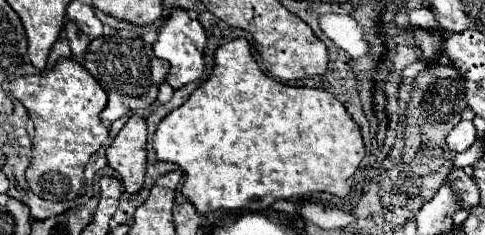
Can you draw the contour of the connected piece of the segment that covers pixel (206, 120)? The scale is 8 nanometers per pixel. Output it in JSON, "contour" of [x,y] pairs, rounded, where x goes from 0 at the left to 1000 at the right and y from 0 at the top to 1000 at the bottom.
{"contour":[[[489,157],[464,191],[456,191],[443,217],[443,294],[435,311],[435,328],[427,345],[419,345],[398,396],[394,413],[365,464],[357,464],[324,540],[324,566],[315,583],[315,626],[324,643],[324,668],[332,685],[348,685],[373,711],[373,728],[381,736],[381,770],[373,787],[373,821],[402,872],[410,915],[423,915],[431,898],[447,898],[447,889],[509,889],[509,898],[546,898],[555,881],[563,881],[563,864],[579,855],[579,847],[596,847],[596,838],[616,838],[616,830],[633,830],[633,821],[649,821],[649,813],[666,813],[666,821],[682,821],[695,838],[711,838],[724,813],[720,762],[728,753],[728,736],[736,728],[740,694],[753,668],[753,609],[748,609],[748,574],[744,574],[744,540],[724,506],[724,489],[715,481],[711,447],[678,387],[666,379],[641,379],[641,370],[600,370],[588,362],[571,336],[563,336],[559,319],[551,319],[526,260],[522,226],[518,226],[518,191],[505,157]]]}

